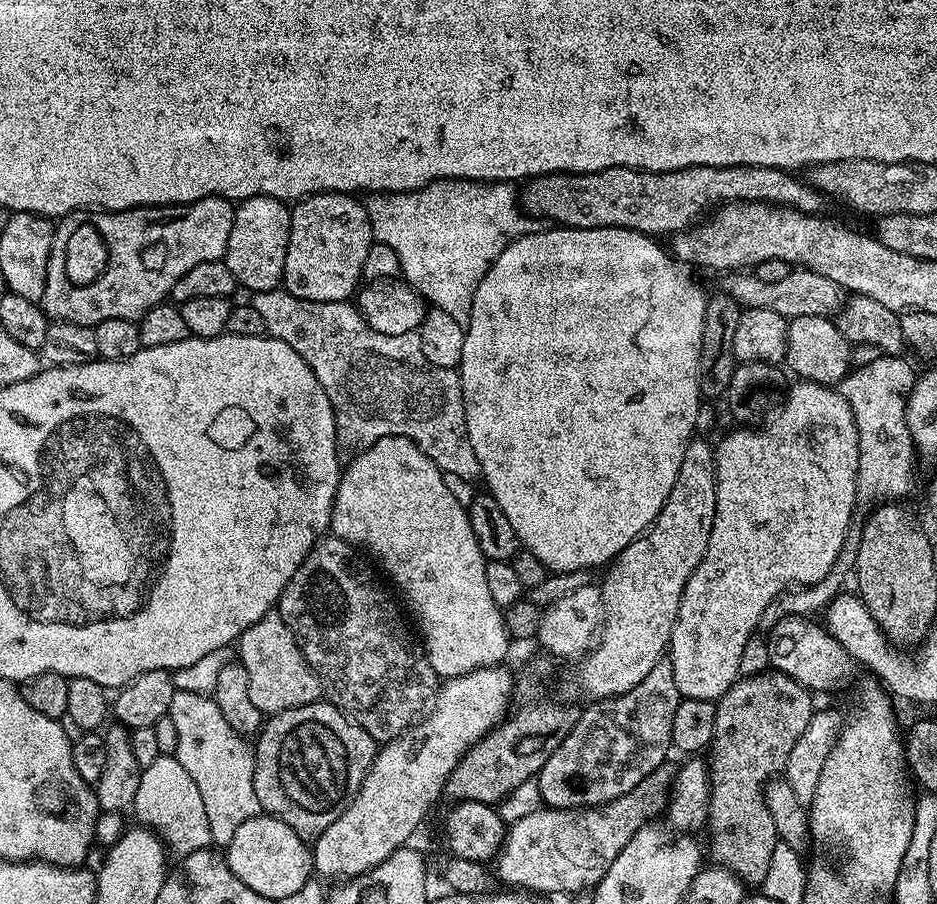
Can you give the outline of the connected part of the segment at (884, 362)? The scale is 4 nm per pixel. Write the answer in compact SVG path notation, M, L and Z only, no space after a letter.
M882 354L868 366L852 368L848 375L840 381L838 391L850 406L854 414L854 422L858 426L858 478L856 479L856 495L861 505L875 505L885 498L904 498L912 488L912 475L916 472L918 453L910 438L910 430L906 422L906 406L912 387L917 382L918 372L904 361L900 354Z

